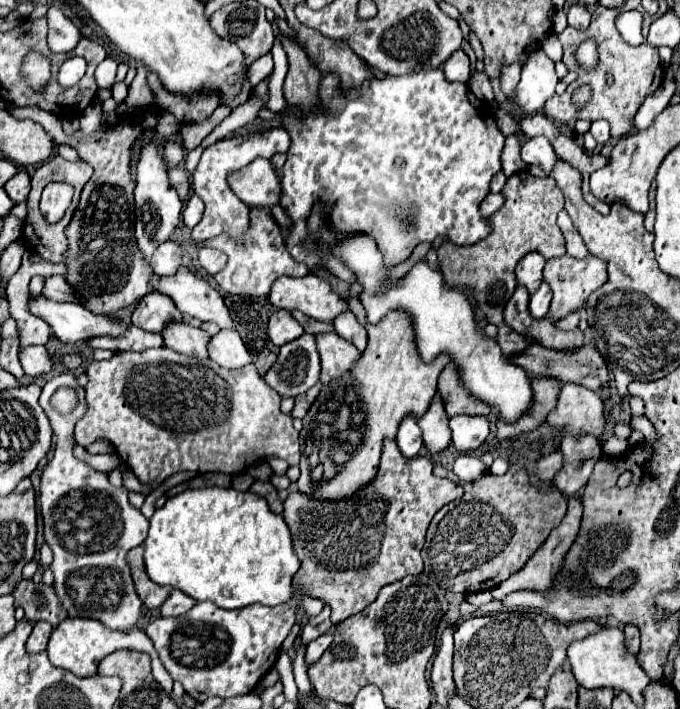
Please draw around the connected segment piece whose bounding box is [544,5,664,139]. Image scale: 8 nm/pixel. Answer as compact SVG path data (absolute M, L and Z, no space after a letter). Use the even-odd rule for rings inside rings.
M598 5L598 9L596 9L594 15L592 15L592 23L590 23L590 29L588 29L588 31L580 31L580 29L574 29L574 27L568 25L562 33L556 35L556 37L560 39L562 47L564 47L564 57L562 57L562 61L564 61L564 65L568 67L568 71L576 71L576 73L578 73L578 79L568 85L566 93L554 95L554 97L546 103L544 113L546 113L548 117L552 117L552 119L556 119L556 121L570 121L570 119L596 121L596 119L606 119L606 121L610 121L612 135L614 135L616 139L620 139L620 137L624 137L626 133L632 131L632 123L630 123L630 121L634 119L634 115L636 115L638 107L644 103L644 99L646 99L648 95L652 95L652 93L662 85L664 69L662 69L662 65L660 65L658 49L654 49L654 47L648 45L646 41L644 41L642 45L638 45L638 47L632 47L632 45L628 45L628 43L620 37L618 29L614 27L614 19L616 19L616 15L618 15L620 11L622 11L622 9L608 9L608 7ZM586 37L594 37L594 39L598 41L598 45L600 45L600 65L598 65L598 69L596 69L594 73L582 71L582 69L576 65L576 61L574 61L574 49L576 49L578 43L580 43L582 39L586 39ZM608 73L610 73L612 79L614 79L612 83L606 83L606 75L608 75ZM584 83L592 85L592 91L594 91L594 93L592 93L592 101L590 101L582 111L578 111L578 109L572 107L570 95L572 95L572 91L574 91L576 87L580 87L580 85L584 85Z

